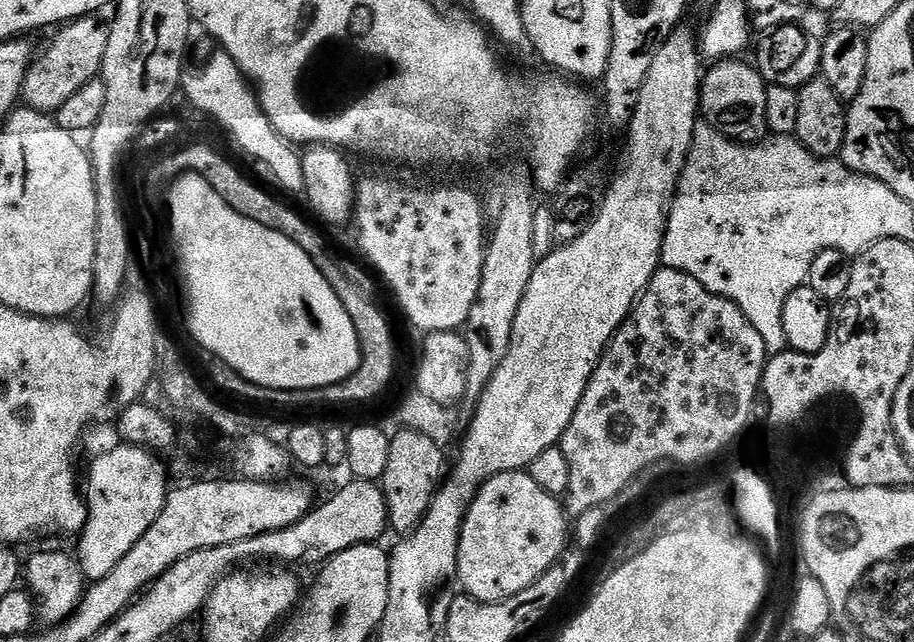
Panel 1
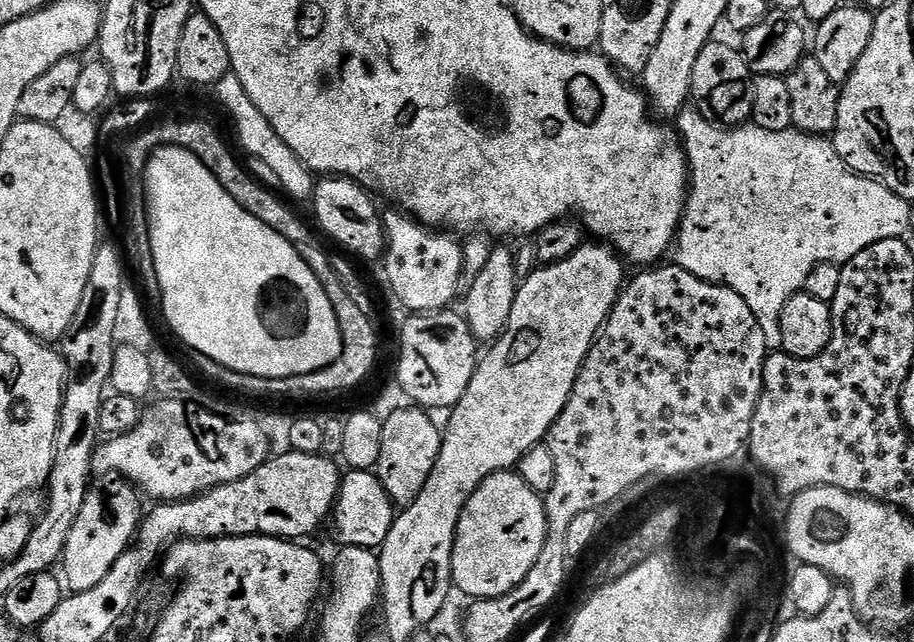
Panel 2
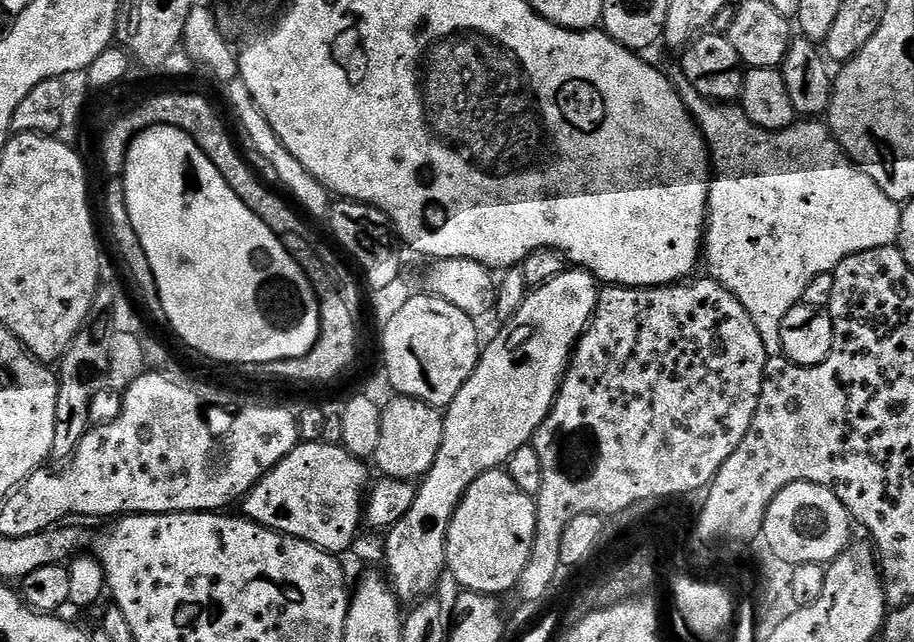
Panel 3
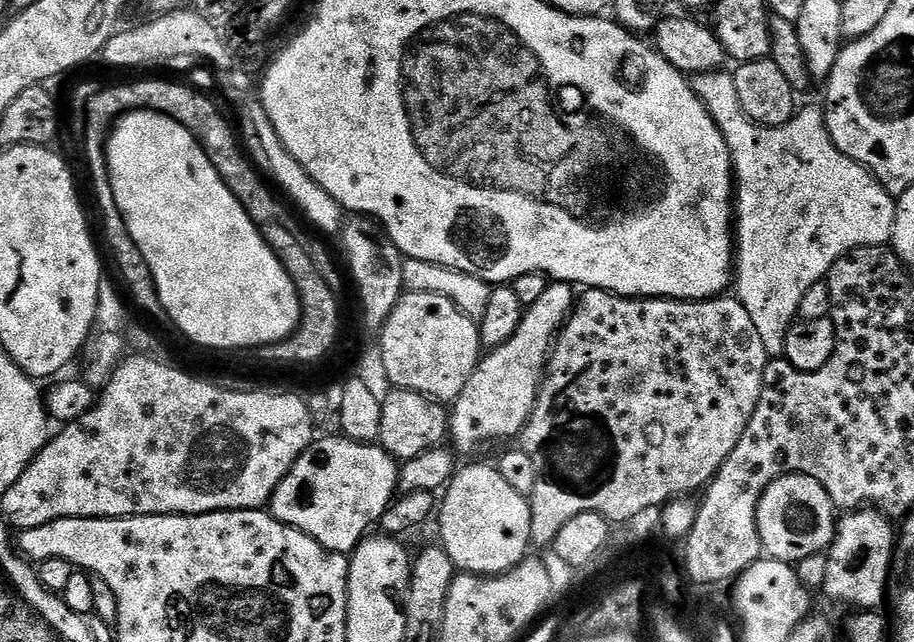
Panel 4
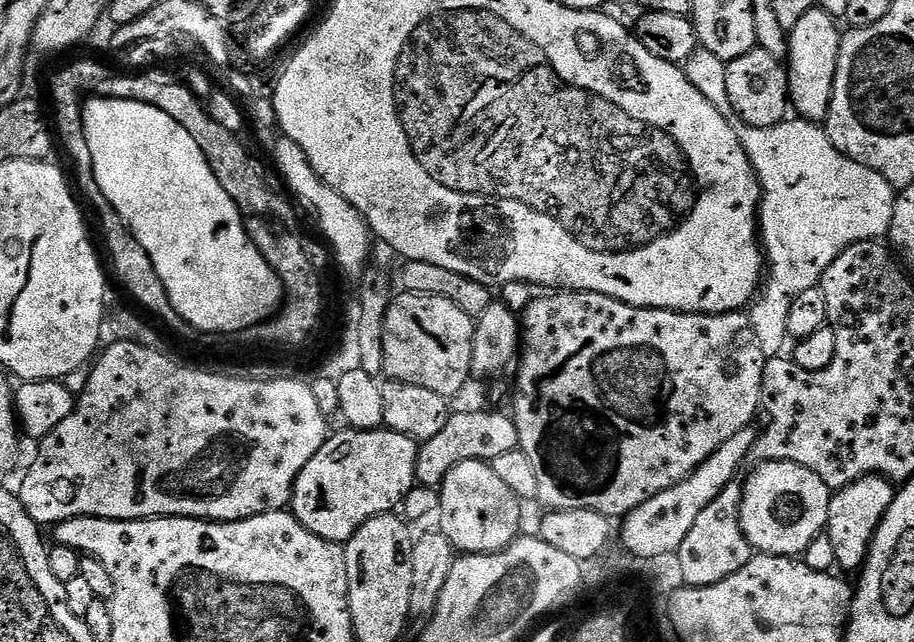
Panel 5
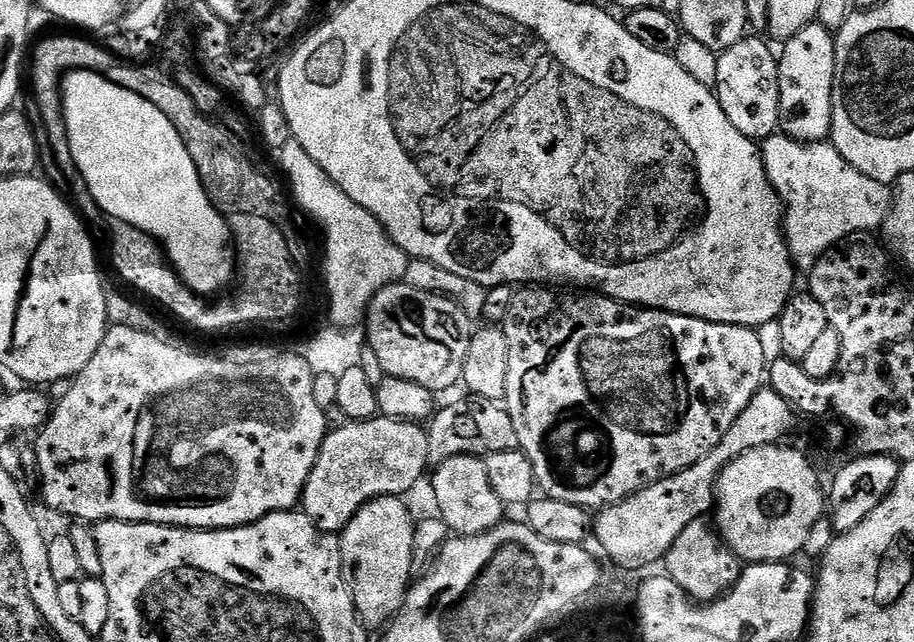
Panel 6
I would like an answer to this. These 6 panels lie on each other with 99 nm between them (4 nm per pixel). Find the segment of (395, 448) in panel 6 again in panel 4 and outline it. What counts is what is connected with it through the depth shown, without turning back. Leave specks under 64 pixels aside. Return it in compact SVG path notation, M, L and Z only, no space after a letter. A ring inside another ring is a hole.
M346 435L324 436L310 445L294 462L290 474L280 480L278 490L274 490L270 501L270 515L278 522L291 528L302 530L310 538L317 540L326 550L351 554L356 545L369 535L375 520L384 516L384 511L391 509L394 504L392 491L397 491L400 483L398 461L379 443L363 444L351 440Z

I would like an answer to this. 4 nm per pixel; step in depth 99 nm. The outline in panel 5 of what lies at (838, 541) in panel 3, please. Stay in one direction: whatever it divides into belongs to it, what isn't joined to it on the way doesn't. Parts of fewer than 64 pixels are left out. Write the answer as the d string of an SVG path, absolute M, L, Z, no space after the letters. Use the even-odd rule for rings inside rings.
M764 462L760 472L752 476L749 484L743 485L744 503L742 523L746 538L760 554L802 554L816 536L825 531L830 514L833 489L808 472L806 466Z

